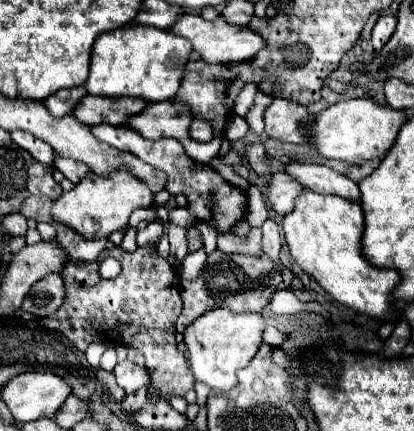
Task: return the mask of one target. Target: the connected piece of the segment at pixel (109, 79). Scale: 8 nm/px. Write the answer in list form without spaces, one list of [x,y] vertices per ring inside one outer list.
[[[130,25],[102,33],[92,49],[86,89],[90,95],[144,97],[150,103],[172,99],[184,77],[184,65],[188,63],[190,51],[192,43],[188,39],[156,27]]]

